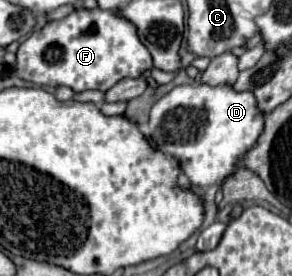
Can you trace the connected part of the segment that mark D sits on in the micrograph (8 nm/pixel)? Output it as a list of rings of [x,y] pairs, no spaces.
[[[233,84],[177,86],[151,108],[149,134],[161,152],[181,162],[183,174],[193,186],[205,188],[221,184],[237,170],[239,160],[257,146],[265,116],[251,90],[239,92]]]

